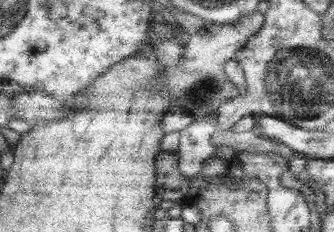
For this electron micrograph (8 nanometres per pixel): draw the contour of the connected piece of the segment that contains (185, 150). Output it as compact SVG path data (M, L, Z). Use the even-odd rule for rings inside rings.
M208 117L192 121L180 131L178 151L180 172L191 179L202 169L203 163L215 156L215 146L211 143L212 135L217 131L217 119Z

